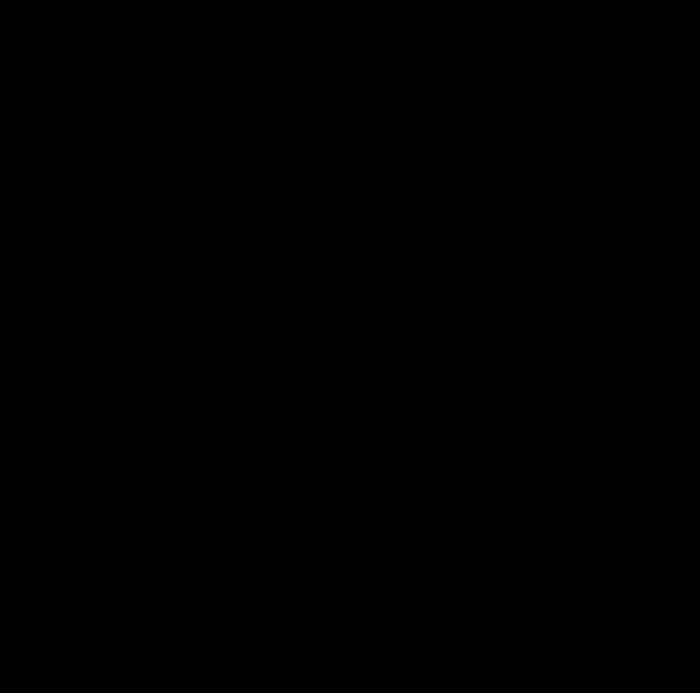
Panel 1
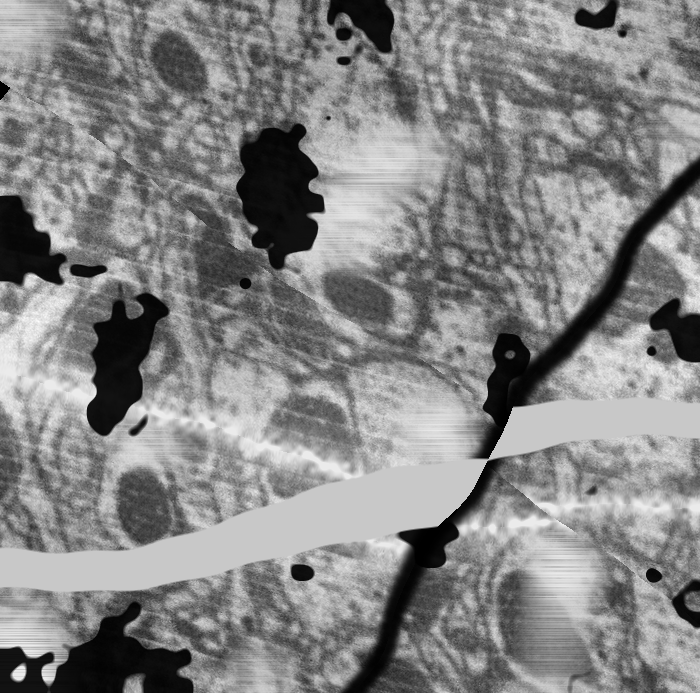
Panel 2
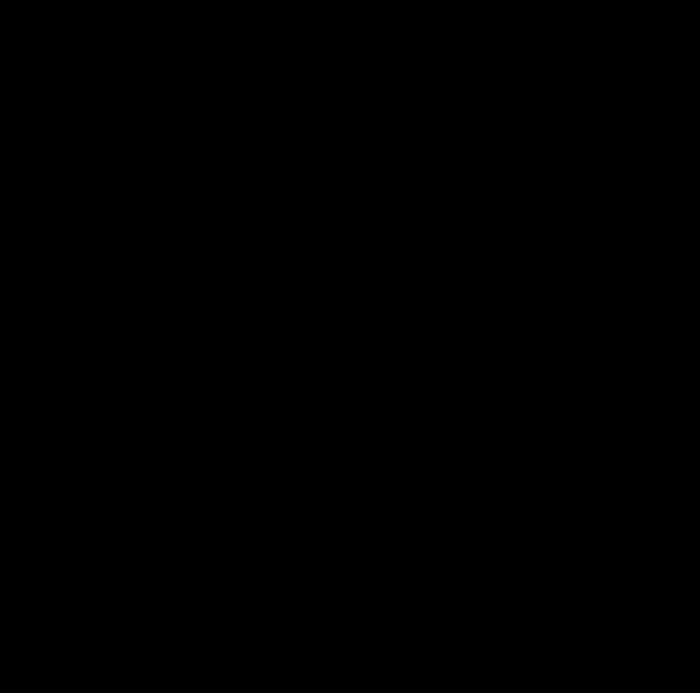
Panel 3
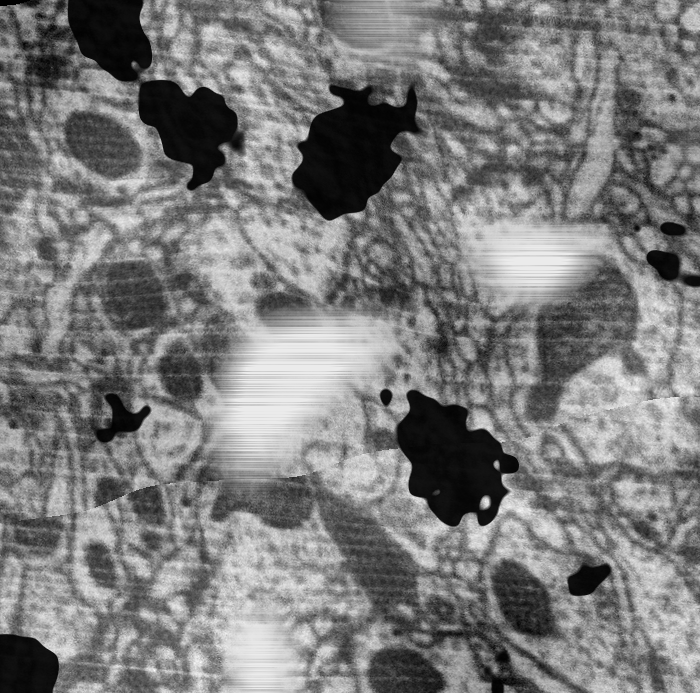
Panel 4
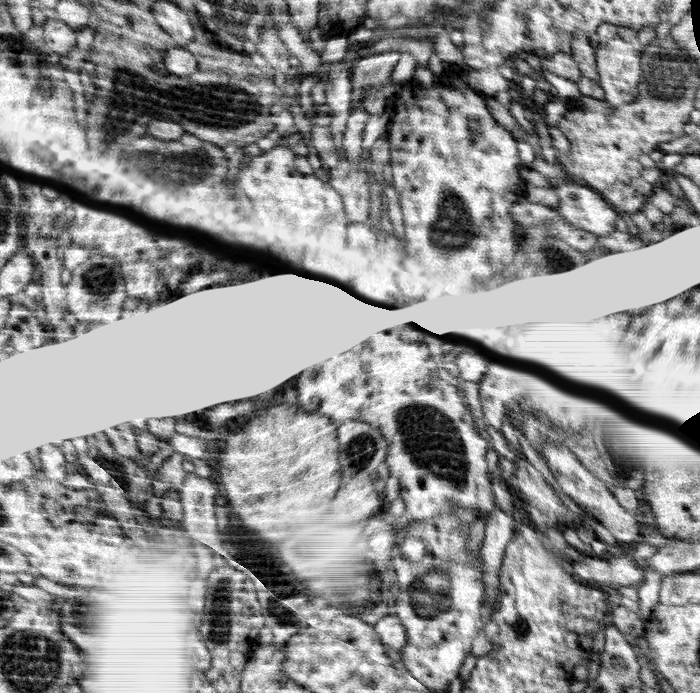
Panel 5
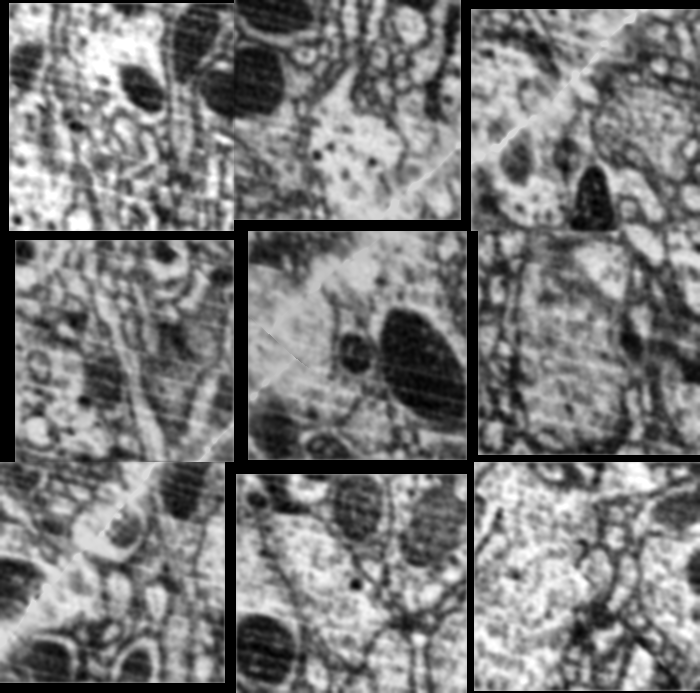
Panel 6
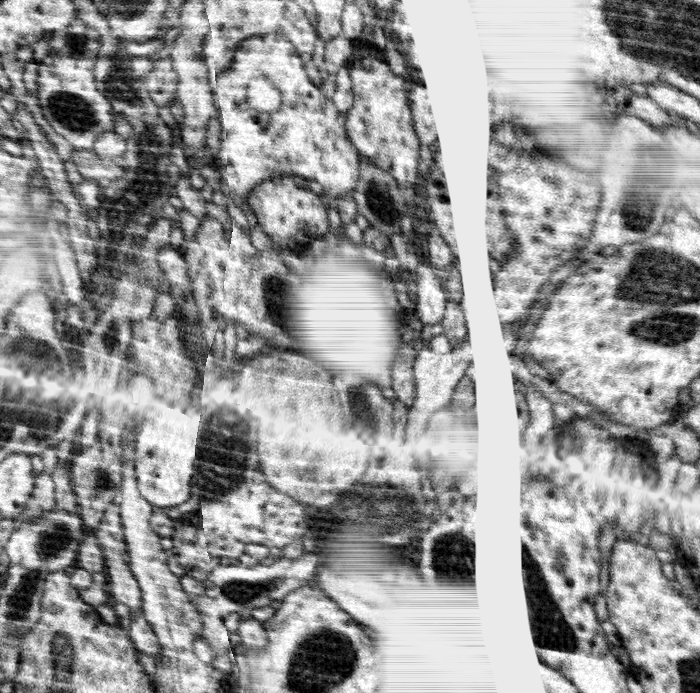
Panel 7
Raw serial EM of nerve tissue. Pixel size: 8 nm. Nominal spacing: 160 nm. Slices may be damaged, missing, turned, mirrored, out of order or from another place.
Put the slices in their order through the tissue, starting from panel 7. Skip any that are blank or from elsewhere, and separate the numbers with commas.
7, 2, 4, 5, 6

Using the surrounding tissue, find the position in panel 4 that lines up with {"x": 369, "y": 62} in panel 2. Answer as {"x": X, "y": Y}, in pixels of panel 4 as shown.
{"x": 289, "y": 101}

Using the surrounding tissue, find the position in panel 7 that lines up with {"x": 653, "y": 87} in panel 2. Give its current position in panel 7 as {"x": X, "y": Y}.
{"x": 608, "y": 53}

